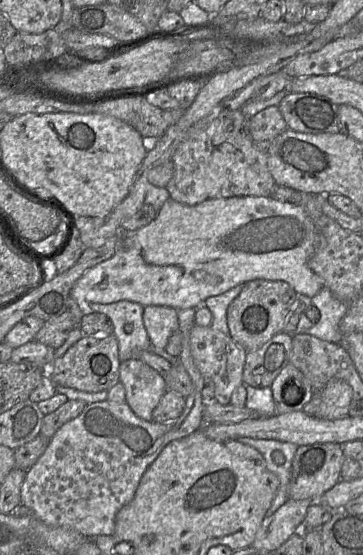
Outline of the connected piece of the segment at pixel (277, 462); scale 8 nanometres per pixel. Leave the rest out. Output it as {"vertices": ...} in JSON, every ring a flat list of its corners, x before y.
{"vertices":[[242,437,239,441,257,449,264,457,267,468,279,478,279,488,268,510,268,515,271,515,289,499,292,461,298,446,280,440,252,437]]}

